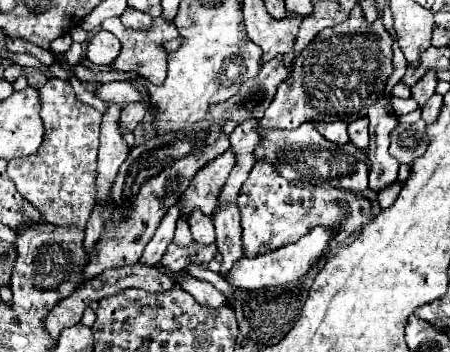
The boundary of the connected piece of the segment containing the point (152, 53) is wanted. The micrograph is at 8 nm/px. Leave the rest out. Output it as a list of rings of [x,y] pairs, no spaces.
[[[110,17],[102,23],[102,27],[106,31],[110,31],[112,35],[116,35],[122,41],[122,57],[118,57],[116,61],[111,63],[114,71],[138,71],[140,75],[144,75],[152,85],[160,85],[166,79],[166,55],[160,49],[164,41],[172,41],[178,37],[178,31],[174,27],[172,21],[162,21],[162,17],[156,17],[152,21],[152,25],[148,29],[130,29],[126,25],[122,25],[122,21],[118,17]]]

